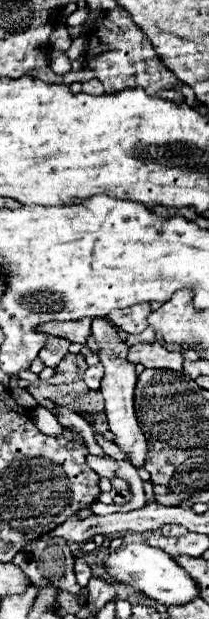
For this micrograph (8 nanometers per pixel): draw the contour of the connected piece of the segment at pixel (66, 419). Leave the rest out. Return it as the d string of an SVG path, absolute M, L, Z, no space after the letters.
M62 409L62 411L56 411L54 415L56 415L56 419L58 419L60 425L64 425L64 427L72 427L72 429L76 429L78 433L82 433L82 437L84 437L84 441L86 441L86 445L88 445L88 449L90 449L92 455L98 455L98 457L104 455L102 447L100 447L100 445L96 443L96 439L94 439L92 427L90 427L78 413Z

